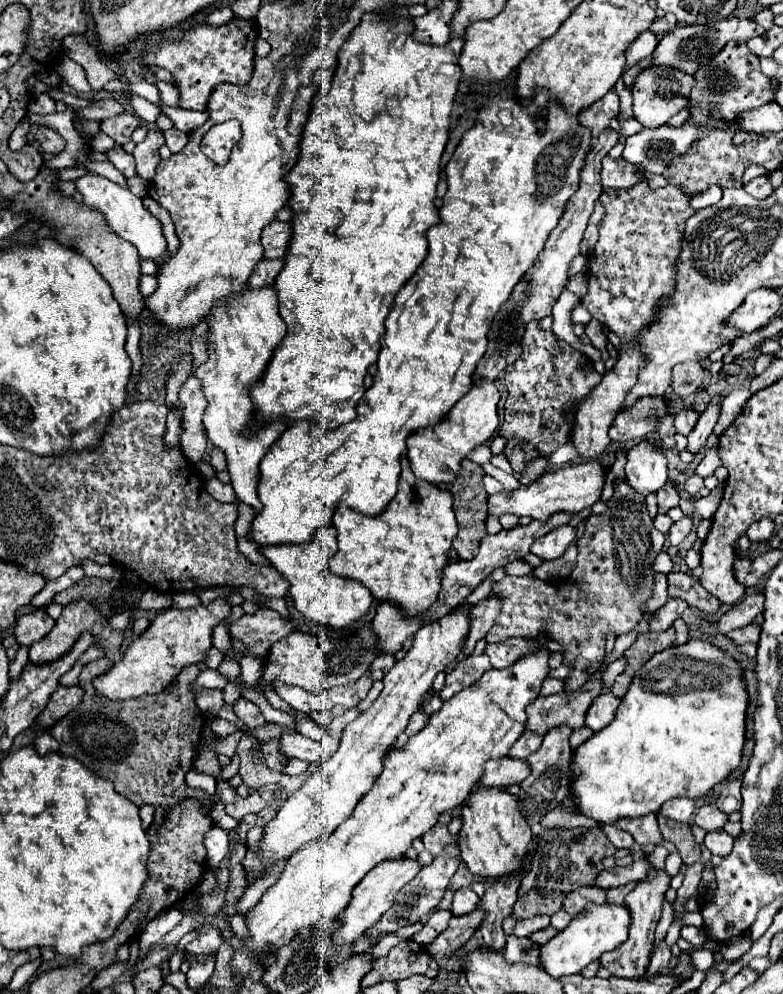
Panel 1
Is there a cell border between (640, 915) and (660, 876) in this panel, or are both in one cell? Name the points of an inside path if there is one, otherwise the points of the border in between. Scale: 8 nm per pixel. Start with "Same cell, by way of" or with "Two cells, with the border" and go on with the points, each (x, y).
Same cell, by way of (647, 911)

